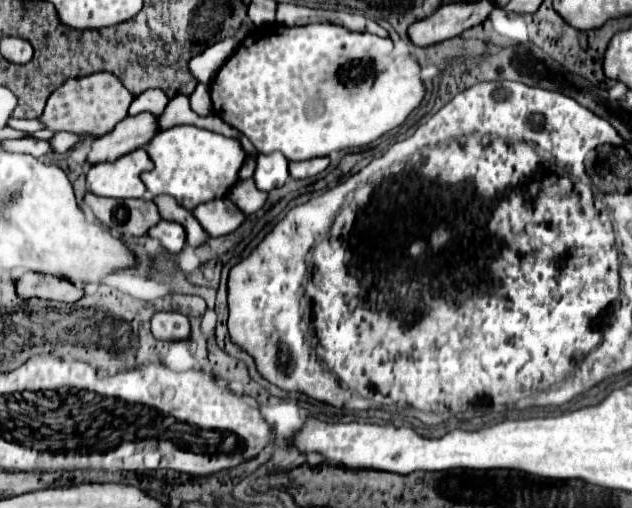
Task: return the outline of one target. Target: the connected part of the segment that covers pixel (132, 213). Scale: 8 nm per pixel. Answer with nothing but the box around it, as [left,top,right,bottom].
[84,192,160,236]

